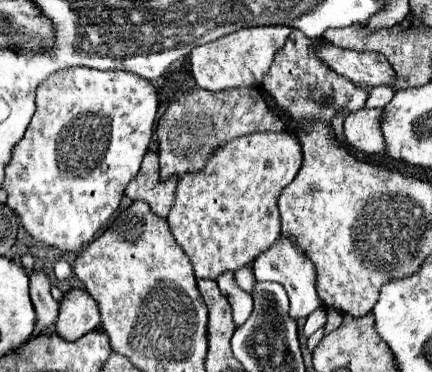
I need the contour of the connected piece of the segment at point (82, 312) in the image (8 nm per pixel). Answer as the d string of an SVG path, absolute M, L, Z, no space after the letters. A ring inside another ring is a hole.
M70 288L60 302L60 316L56 320L56 334L64 340L76 340L100 326L100 308L96 300L82 288Z

